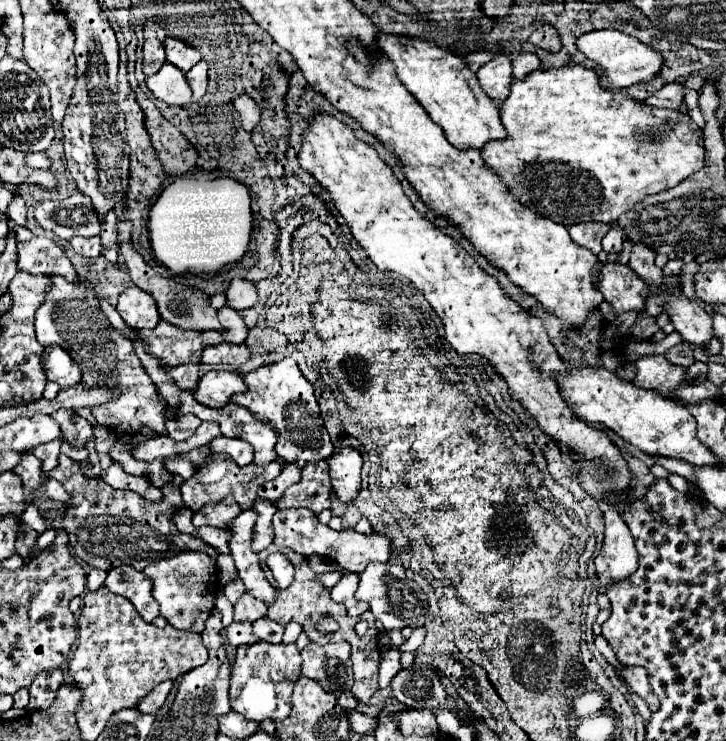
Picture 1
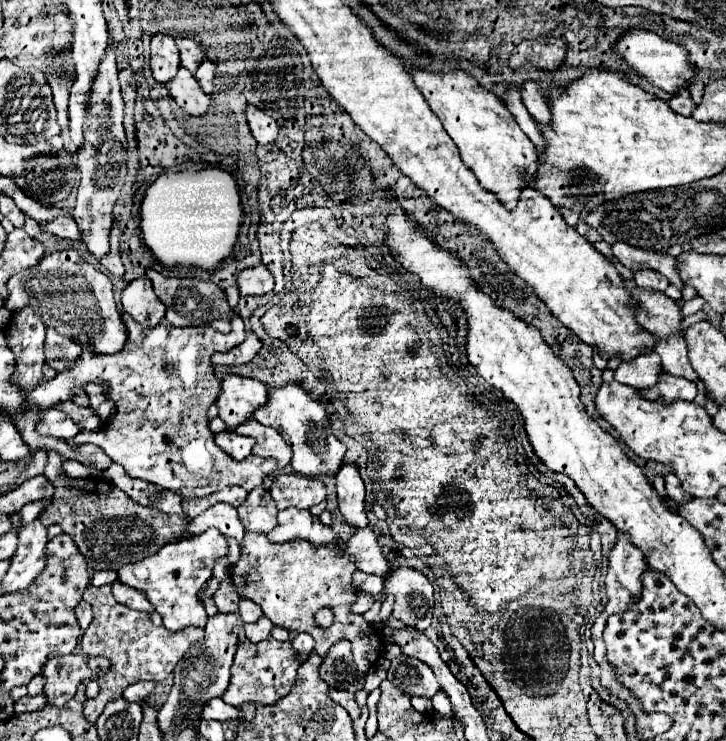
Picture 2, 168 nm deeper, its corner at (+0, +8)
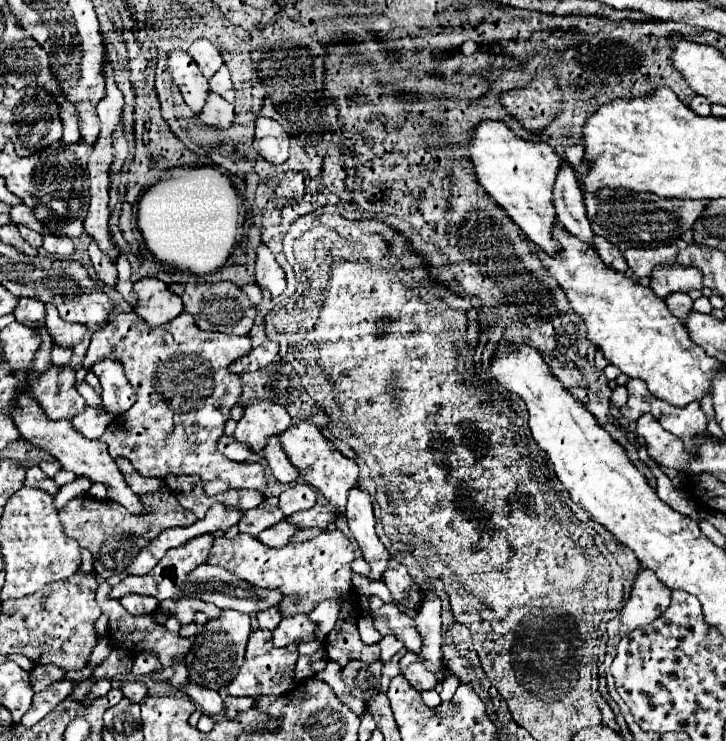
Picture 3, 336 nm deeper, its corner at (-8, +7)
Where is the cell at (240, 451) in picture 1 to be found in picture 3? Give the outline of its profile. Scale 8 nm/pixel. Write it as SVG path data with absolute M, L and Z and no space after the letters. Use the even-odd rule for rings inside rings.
M226 435L220 437L218 449L220 449L220 453L224 457L228 457L232 461L246 461L252 455L252 451L248 449L248 445L240 445L238 441L234 441L234 437L226 437Z

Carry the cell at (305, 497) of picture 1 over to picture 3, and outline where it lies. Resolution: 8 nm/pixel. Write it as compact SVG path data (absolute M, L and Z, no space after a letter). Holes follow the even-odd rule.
M294 483L294 485L288 485L282 493L280 493L280 509L284 511L284 515L292 515L296 511L302 511L302 509L310 509L312 505L316 505L316 493L310 485L306 483Z

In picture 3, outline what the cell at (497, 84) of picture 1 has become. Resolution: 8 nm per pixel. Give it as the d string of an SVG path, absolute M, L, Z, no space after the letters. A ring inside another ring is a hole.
M566 159L562 161L556 181L554 181L554 209L556 209L558 221L572 235L582 237L582 241L588 241L592 245L594 233L584 213L584 193L578 185L572 165Z

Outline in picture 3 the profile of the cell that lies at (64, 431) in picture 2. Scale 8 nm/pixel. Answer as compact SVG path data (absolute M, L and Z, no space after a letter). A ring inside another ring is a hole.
M86 407L84 413L80 413L72 419L72 425L86 439L100 439L102 433L106 431L106 427L110 425L110 421L112 421L112 417L106 411L98 409L98 407Z

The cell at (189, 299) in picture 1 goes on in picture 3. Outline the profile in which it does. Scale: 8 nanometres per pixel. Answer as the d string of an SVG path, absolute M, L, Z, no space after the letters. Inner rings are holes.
M172 283L168 289L184 301L184 311L190 313L202 331L220 331L230 335L248 335L256 317L254 305L234 283Z

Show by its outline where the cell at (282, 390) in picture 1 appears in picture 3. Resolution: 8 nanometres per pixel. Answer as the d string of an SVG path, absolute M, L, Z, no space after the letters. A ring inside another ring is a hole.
M298 419L296 423L292 423L286 431L282 431L278 435L278 439L282 441L282 447L288 455L288 459L294 463L294 467L298 467L300 477L304 479L304 483L312 485L314 489L322 491L322 495L340 511L344 513L346 507L346 495L348 489L358 485L358 465L354 459L348 459L346 455L342 455L330 439L326 439L322 435L322 429L316 427L312 421L308 419Z

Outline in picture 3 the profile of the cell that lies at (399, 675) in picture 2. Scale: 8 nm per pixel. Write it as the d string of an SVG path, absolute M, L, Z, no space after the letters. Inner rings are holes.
M412 663L410 667L404 669L402 675L408 679L408 683L410 683L416 691L428 691L428 689L434 689L434 687L438 685L436 673L428 671L422 663Z

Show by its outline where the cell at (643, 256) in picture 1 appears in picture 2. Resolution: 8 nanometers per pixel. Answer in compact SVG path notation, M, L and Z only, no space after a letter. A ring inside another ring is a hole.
M640 270L634 274L634 282L638 288L642 290L650 290L650 292L664 292L668 288L668 280L664 280L664 276L660 276L654 270Z

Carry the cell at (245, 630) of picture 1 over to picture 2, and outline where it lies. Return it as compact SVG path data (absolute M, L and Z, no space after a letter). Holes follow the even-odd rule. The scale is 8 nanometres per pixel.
M262 616L258 622L254 624L246 624L244 630L246 630L246 638L250 642L260 642L260 640L268 640L270 638L270 632L272 632L274 624L272 620L268 620L266 616Z

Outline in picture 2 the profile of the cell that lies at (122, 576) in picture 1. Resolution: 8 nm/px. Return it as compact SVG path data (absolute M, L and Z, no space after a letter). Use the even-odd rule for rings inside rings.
M114 582L114 584L112 584L112 592L114 592L114 598L116 598L120 604L124 604L124 606L128 606L128 608L132 608L132 610L140 610L140 612L148 612L148 614L154 612L154 608L152 608L152 604L148 602L148 598L146 598L142 592L136 592L136 590L130 588L130 586L124 586L124 584L120 584L120 582Z

